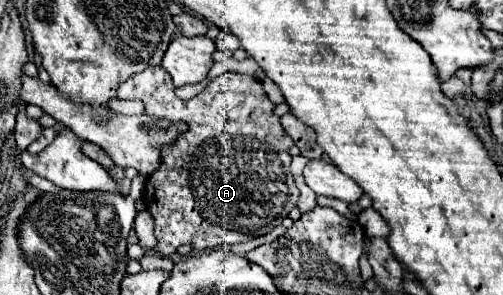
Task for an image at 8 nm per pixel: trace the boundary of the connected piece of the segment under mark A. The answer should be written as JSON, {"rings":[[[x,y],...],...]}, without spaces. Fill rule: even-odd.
{"rings":[[[148,67],[120,85],[118,99],[140,99],[146,105],[146,113],[154,119],[188,123],[188,131],[182,133],[174,145],[162,147],[162,165],[146,181],[144,189],[146,207],[156,223],[154,235],[158,239],[158,253],[164,257],[176,253],[184,243],[190,243],[198,251],[246,243],[276,229],[296,207],[300,191],[290,173],[292,157],[288,153],[294,141],[282,129],[280,117],[274,115],[274,105],[266,97],[258,79],[228,71],[212,79],[200,95],[182,101],[174,93],[168,71],[162,67]]]}

